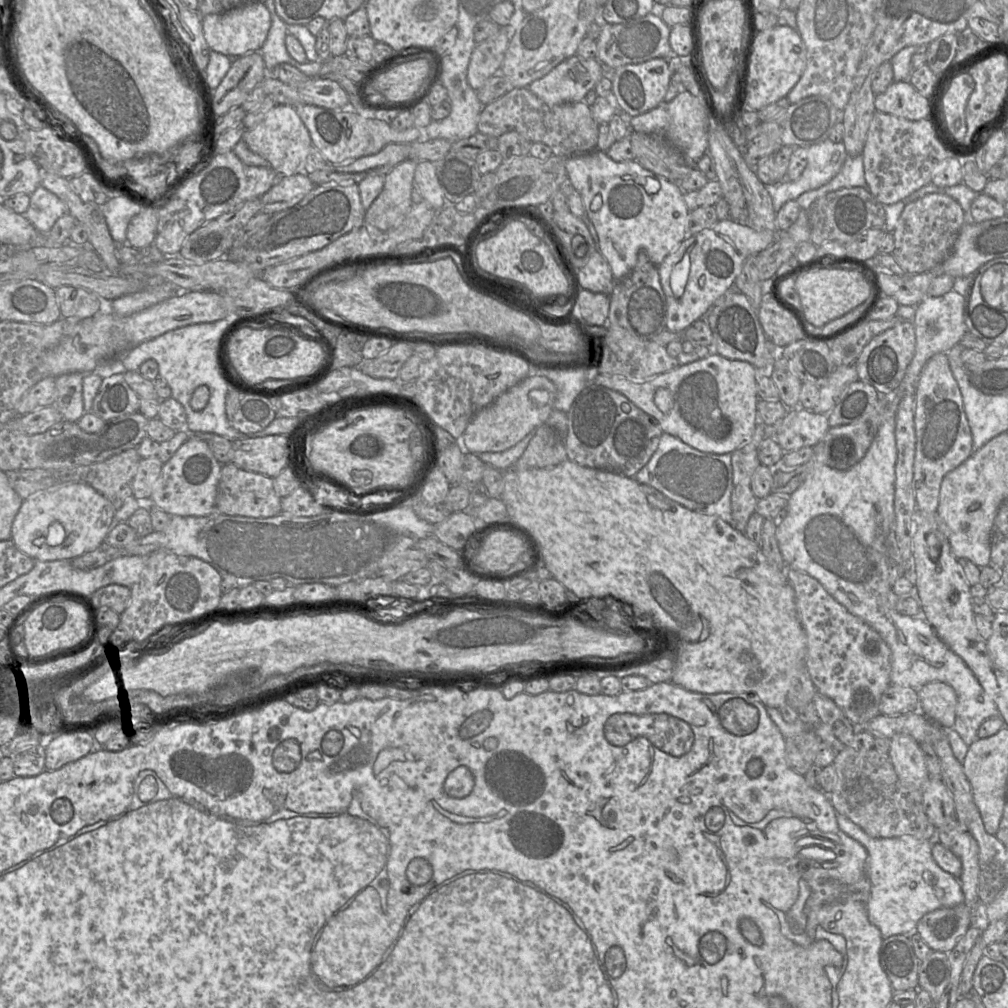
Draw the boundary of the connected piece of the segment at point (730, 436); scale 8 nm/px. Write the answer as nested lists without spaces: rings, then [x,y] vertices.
[[[715,352],[652,379],[631,381],[617,375],[594,373],[587,385],[600,385],[617,391],[632,401],[647,415],[655,418],[663,433],[668,433],[704,453],[726,454],[746,445],[757,425],[757,378],[758,370],[746,361],[731,360]]]

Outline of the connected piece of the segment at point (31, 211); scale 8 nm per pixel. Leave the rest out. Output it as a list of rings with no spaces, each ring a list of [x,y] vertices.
[[[38,186],[30,194],[29,207],[23,215],[41,235],[46,235],[56,220],[65,213],[66,204],[43,186]]]

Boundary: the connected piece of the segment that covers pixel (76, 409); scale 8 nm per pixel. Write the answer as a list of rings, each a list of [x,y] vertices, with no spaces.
[[[69,373],[56,377],[56,399],[53,406],[65,421],[78,422],[83,416],[83,376]]]

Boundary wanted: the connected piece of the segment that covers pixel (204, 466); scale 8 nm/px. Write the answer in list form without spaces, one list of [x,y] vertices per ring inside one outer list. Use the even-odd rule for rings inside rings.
[[[190,438],[186,440],[182,446],[176,451],[176,453],[173,455],[173,457],[167,462],[164,463],[161,475],[154,487],[154,490],[152,492],[152,495],[149,499],[149,501],[143,501],[146,506],[149,507],[149,512],[151,507],[157,507],[164,512],[166,512],[170,516],[181,516],[181,517],[188,517],[188,516],[193,516],[193,517],[204,517],[210,515],[213,511],[215,511],[215,504],[216,504],[216,498],[218,494],[218,484],[220,481],[220,475],[221,475],[221,469],[222,465],[219,463],[219,461],[215,458],[213,455],[212,451],[210,450],[208,444],[200,440],[199,438]]]

